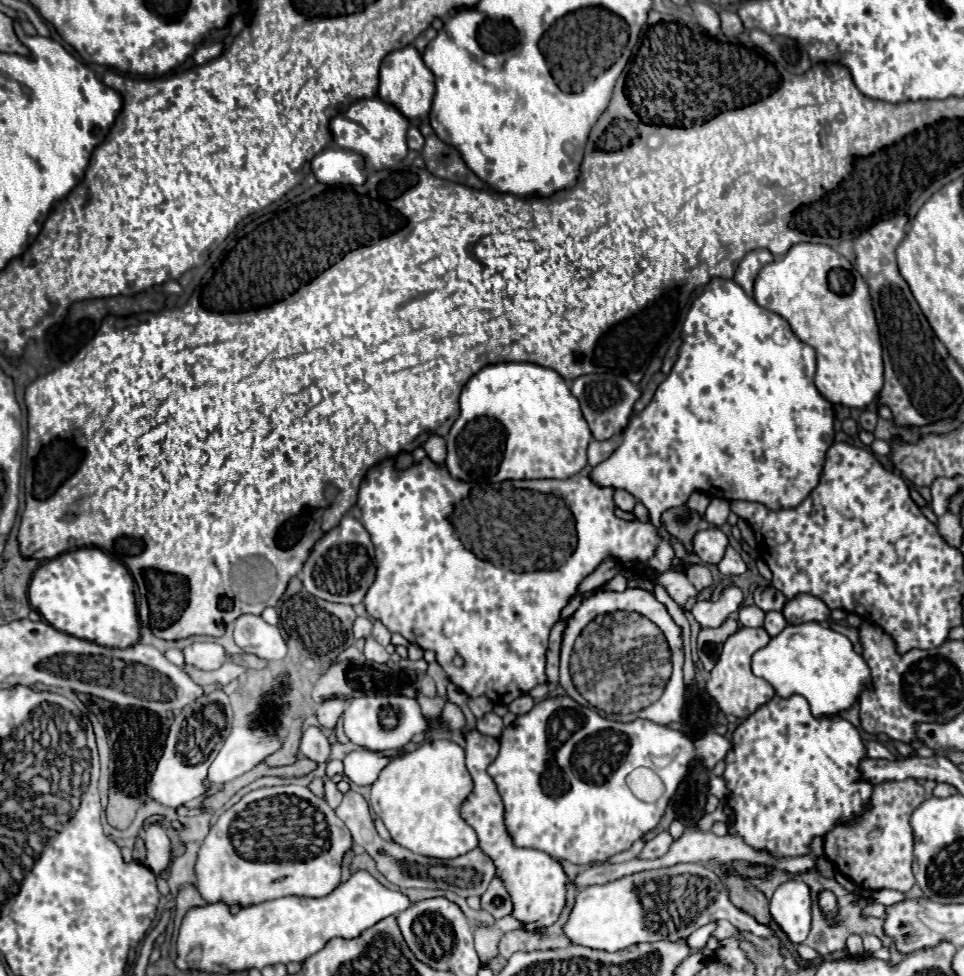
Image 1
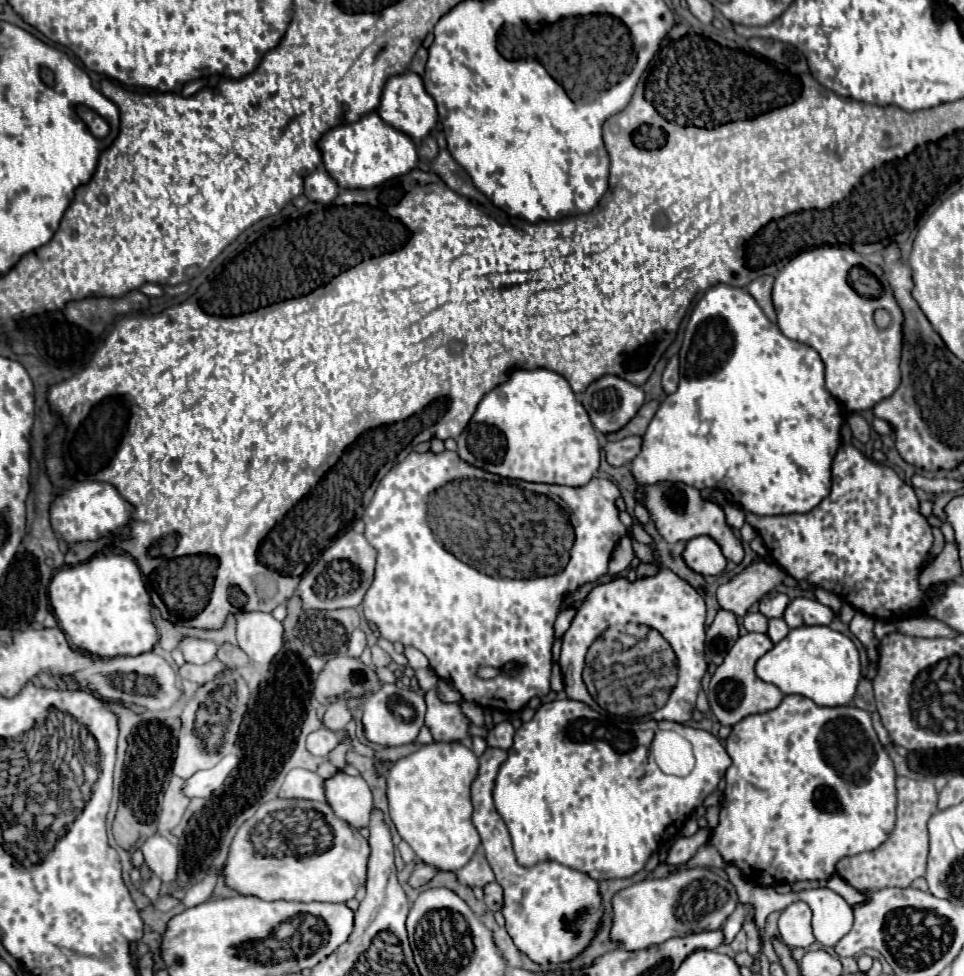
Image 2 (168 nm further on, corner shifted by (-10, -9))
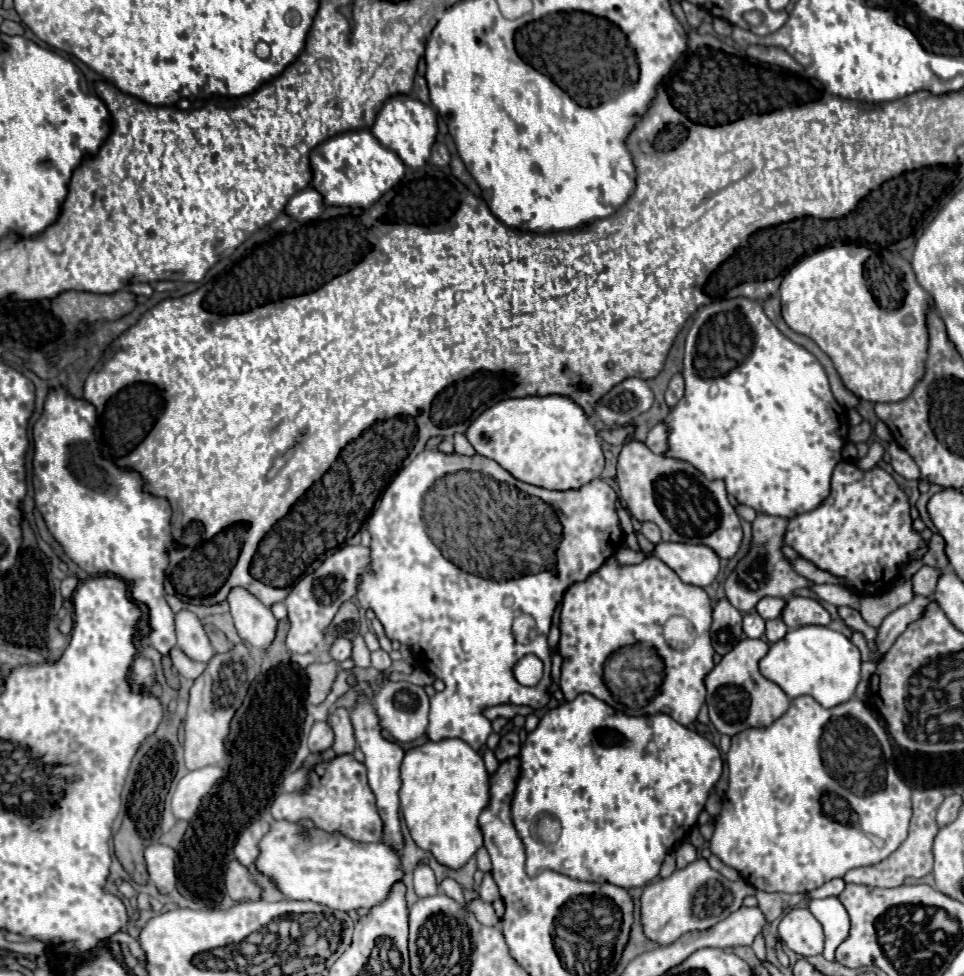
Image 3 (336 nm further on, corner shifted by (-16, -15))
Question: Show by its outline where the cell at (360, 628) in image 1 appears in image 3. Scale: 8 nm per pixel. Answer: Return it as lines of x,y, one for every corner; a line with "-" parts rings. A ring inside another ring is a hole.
336,638
332,642
332,646
328,648
328,654
334,658
334,660
346,660
350,658
350,650
352,650
352,644
346,640
346,638

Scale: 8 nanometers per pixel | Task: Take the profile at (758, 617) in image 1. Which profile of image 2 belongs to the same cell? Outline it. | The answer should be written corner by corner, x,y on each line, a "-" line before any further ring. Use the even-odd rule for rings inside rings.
748,612
744,616
744,626
746,626
748,632
762,632
764,634
768,630
768,618
764,614
760,614
760,612
756,612
756,614

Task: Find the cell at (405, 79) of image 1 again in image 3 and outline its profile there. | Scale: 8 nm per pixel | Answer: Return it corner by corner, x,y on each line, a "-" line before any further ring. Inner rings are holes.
394,96
378,112
376,122
370,128
370,132
376,136
376,140
382,146
396,152
398,158
404,162
404,166
420,168
420,166
424,166
428,162
432,144
436,140
436,132
438,132
436,112
430,106
418,102
418,100
410,98
410,96

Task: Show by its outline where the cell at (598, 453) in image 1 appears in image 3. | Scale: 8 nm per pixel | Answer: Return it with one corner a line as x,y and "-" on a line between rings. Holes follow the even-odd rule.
660,422
656,424
646,438
646,446
654,452
654,454
664,454
668,452
668,424

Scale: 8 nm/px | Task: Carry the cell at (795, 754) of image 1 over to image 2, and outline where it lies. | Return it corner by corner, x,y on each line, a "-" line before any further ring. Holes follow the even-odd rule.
792,694
784,696
778,708
764,712
764,714
752,714
746,716
742,722
732,726
730,736
726,738
726,752
732,758
732,766
726,772
726,790
724,790
724,800
720,805
720,824
716,830
712,830
710,842
712,846
718,848
722,858
732,862
742,870
748,882
760,884
760,886
774,886
778,882
798,882
798,880
826,880
834,874
834,866
838,860
846,856
854,856
866,850
878,848
894,828
896,820
896,786
894,786
894,766
890,756
886,754
884,746
880,744
874,728
872,728
872,718
868,712
856,708
856,706
838,706
838,708
822,708
816,706
812,700

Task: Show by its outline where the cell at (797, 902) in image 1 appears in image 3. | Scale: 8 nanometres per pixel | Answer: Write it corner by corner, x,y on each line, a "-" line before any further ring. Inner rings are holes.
792,908
778,924
780,940
800,956
816,956
824,950
822,924
808,908

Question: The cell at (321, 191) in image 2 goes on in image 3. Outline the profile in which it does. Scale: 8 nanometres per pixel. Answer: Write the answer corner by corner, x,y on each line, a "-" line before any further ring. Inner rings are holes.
304,188
300,190
296,196
292,196
284,208
284,212
298,220
298,222
308,222
308,220
314,220
322,214
324,206
322,206
322,196
312,188

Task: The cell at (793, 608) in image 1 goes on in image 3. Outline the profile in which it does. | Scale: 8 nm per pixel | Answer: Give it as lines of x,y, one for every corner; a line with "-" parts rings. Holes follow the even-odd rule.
792,596
786,600
786,606
782,610
782,620
788,628
798,628
798,626
806,626
806,624
828,626
830,614
814,598

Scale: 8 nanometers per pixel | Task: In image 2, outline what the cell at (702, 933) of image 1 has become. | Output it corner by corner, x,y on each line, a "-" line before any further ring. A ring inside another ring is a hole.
738,904
738,910
724,922
722,926
722,934
724,934
724,944
730,944
734,940
734,936
740,932
742,928
742,920
744,920
744,904

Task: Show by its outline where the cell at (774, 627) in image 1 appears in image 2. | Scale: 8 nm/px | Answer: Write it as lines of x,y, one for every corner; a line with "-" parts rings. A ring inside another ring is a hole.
772,618
770,624
768,624
768,632
766,634
770,636
772,642
780,642
780,640
784,640
788,636
788,632
790,632
790,628
782,618

